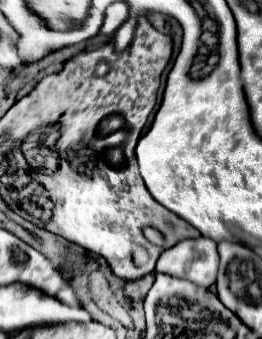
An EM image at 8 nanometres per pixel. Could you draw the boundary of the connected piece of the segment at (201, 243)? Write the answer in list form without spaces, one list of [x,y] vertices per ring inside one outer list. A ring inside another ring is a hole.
[[[207,238],[185,240],[177,246],[165,250],[155,266],[155,272],[163,272],[177,278],[187,278],[189,282],[209,288],[217,280],[219,254],[217,244]]]

